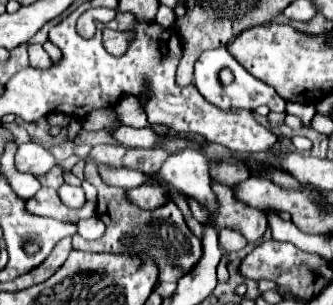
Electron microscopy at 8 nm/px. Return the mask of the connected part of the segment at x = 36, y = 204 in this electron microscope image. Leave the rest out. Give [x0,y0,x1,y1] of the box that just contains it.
[27,188,95,222]

